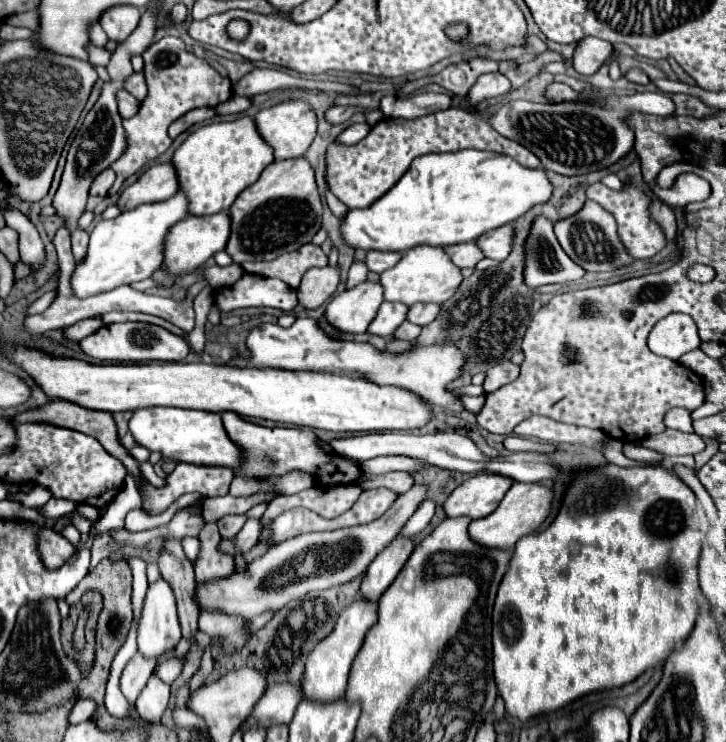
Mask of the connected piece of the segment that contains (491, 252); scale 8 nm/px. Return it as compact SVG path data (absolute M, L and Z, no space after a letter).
M512 224L490 230L490 232L486 232L484 236L478 238L480 250L488 258L494 258L494 260L500 260L500 262L504 258L508 258L508 254L512 252L512 244L514 244L514 226Z

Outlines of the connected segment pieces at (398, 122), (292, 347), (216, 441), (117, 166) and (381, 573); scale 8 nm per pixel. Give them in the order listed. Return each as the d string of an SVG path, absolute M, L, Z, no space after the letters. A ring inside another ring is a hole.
M451 106L448 110L434 112L416 120L384 118L370 130L370 134L362 142L354 146L344 146L344 144L334 144L334 142L330 144L326 152L328 188L350 210L368 208L402 178L402 174L408 170L410 162L416 156L430 154L430 152L458 152L464 148L506 154L518 160L522 166L538 168L540 160L528 148L500 136L494 128L490 128L489 115L489 113L468 112Z
M296 318L296 322L290 328L282 328L280 324L260 324L260 326L252 328L246 338L246 346L252 352L252 360L240 362L240 366L270 366L270 368L284 368L284 370L308 370L308 372L328 372L328 374L346 374L346 376L356 372L360 378L366 378L374 384L398 386L398 388L410 390L416 396L420 396L422 400L442 406L444 410L464 411L462 402L446 391L446 386L452 380L462 376L462 368L464 368L464 354L460 352L460 348L456 348L456 344L432 344L432 346L424 346L424 348L414 344L408 352L390 354L386 350L374 348L368 342L346 342L346 340L330 338L328 334L322 332L322 328L318 326L318 322L314 318Z
M144 408L130 418L130 432L140 446L178 462L192 464L220 464L236 466L240 462L240 448L228 438L220 414L192 412L178 408Z
M164 36L162 40L154 42L146 52L142 52L144 58L144 76L148 84L148 96L140 104L140 110L130 120L124 120L124 132L128 136L128 150L124 150L124 156L116 160L110 168L116 172L116 180L110 186L110 194L116 194L122 182L140 172L148 162L156 160L160 154L164 154L172 140L168 138L168 126L184 116L188 110L194 108L214 108L222 102L226 102L232 96L232 84L228 78L220 76L206 60L194 56L186 50L186 44L178 38Z
M400 536L392 544L388 544L368 566L358 596L368 600L378 600L388 590L388 586L396 580L398 572L402 570L414 548L416 542L412 536Z

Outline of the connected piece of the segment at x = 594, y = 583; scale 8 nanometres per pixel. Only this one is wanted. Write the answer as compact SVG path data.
M608 464L598 470L576 474L554 522L544 532L530 534L518 540L518 544L514 546L510 568L498 588L494 614L492 614L492 646L494 646L492 662L494 662L496 688L504 700L506 712L526 722L538 714L554 712L582 698L588 692L600 692L600 690L610 690L610 688L620 688L624 684L630 684L648 668L662 664L668 658L668 654L690 636L696 624L698 600L702 598L702 590L698 584L700 550L702 550L702 532L698 528L696 496L678 476L670 474L662 466L618 468L614 464Z

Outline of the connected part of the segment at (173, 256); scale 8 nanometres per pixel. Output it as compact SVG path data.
M218 212L212 216L190 216L176 226L170 228L168 240L166 240L166 254L164 254L164 268L168 268L170 274L180 276L184 272L192 272L198 266L204 266L204 262L214 256L218 250L226 248L230 236L230 216L228 212Z

